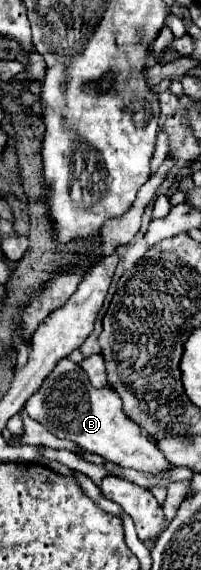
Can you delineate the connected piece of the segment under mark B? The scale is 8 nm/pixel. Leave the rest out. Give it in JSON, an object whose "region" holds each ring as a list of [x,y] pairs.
{"region":[[[67,357],[59,361],[39,393],[35,393],[27,401],[25,411],[31,419],[45,425],[53,435],[69,439],[119,467],[131,467],[147,475],[159,475],[173,467],[157,449],[157,445],[141,435],[139,425],[135,425],[135,421],[131,421],[123,413],[123,403],[119,401],[119,395],[113,389],[95,389],[87,381],[83,369]]]}

